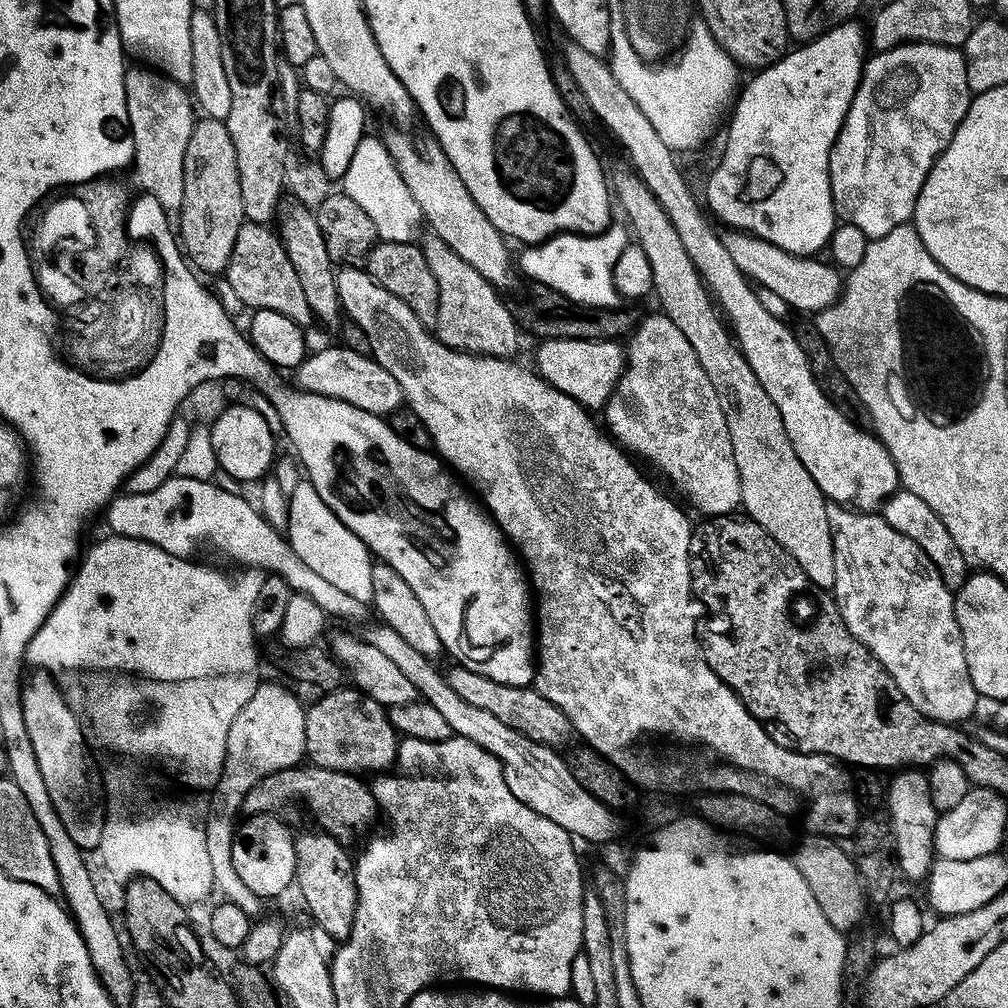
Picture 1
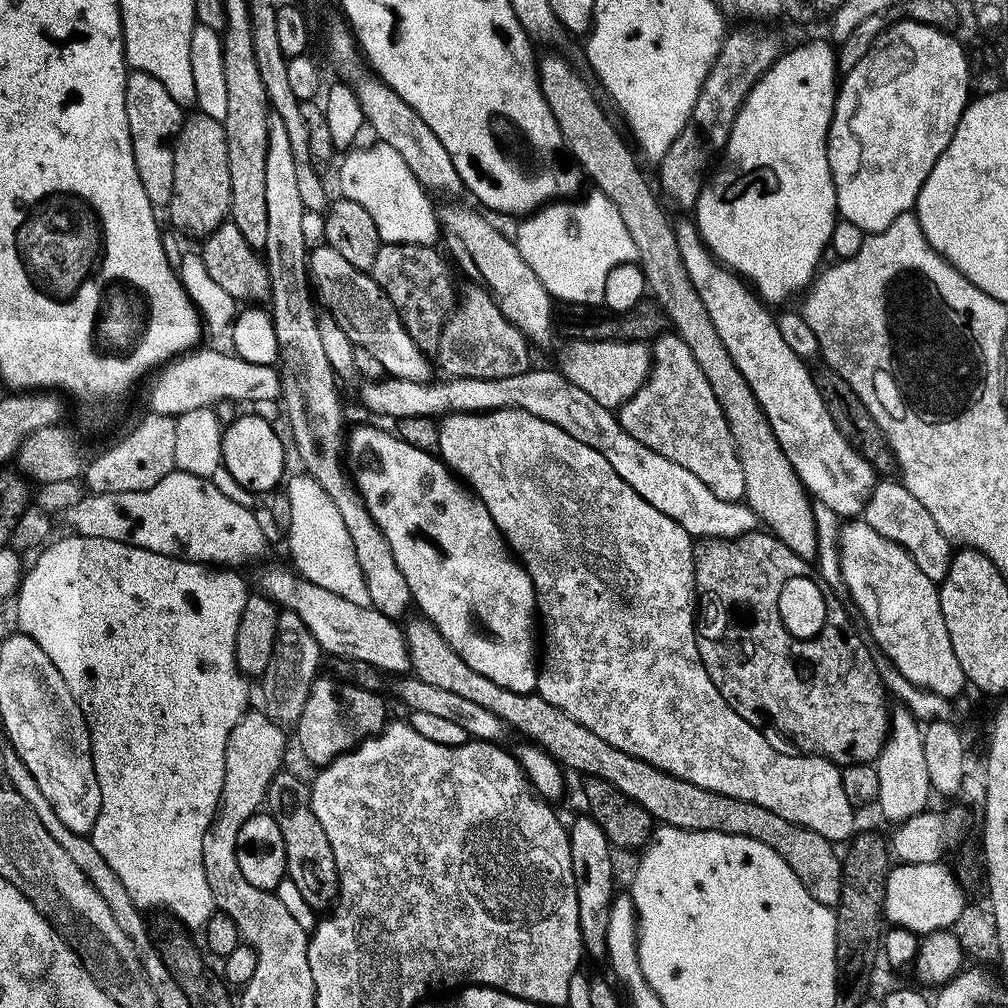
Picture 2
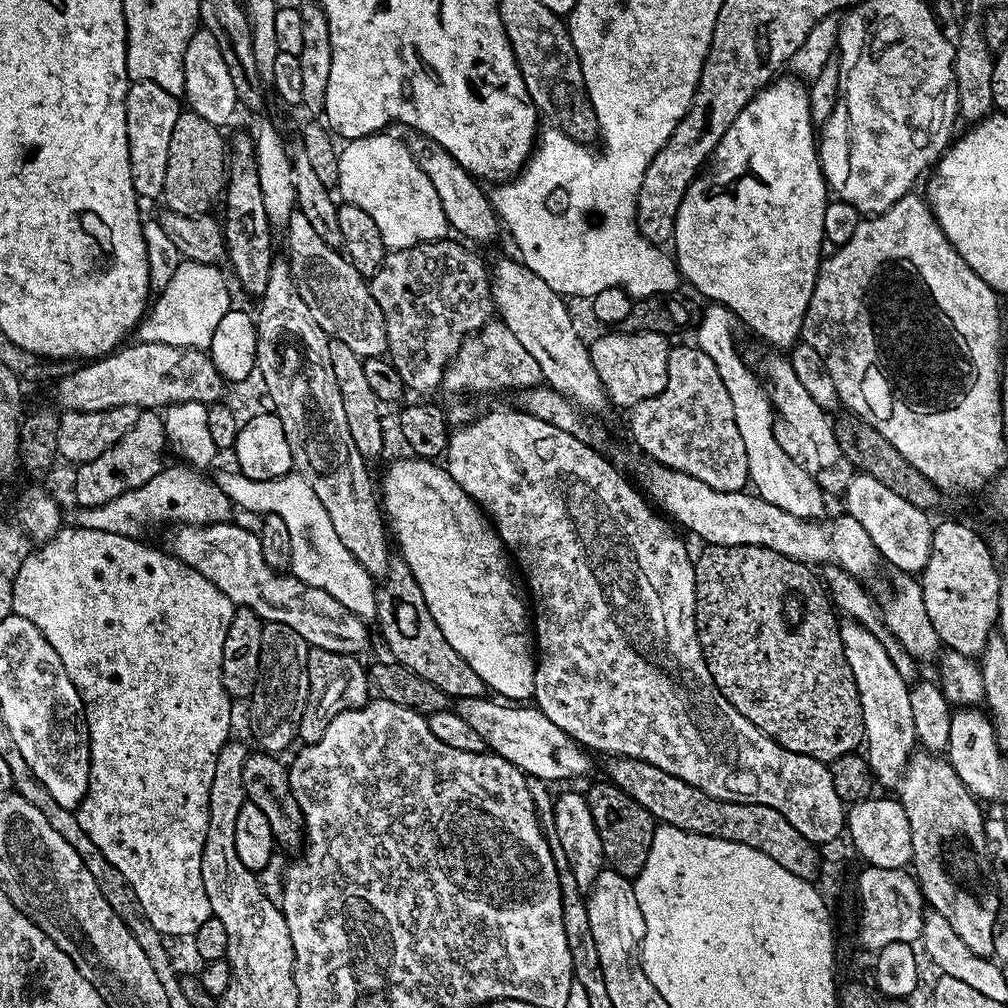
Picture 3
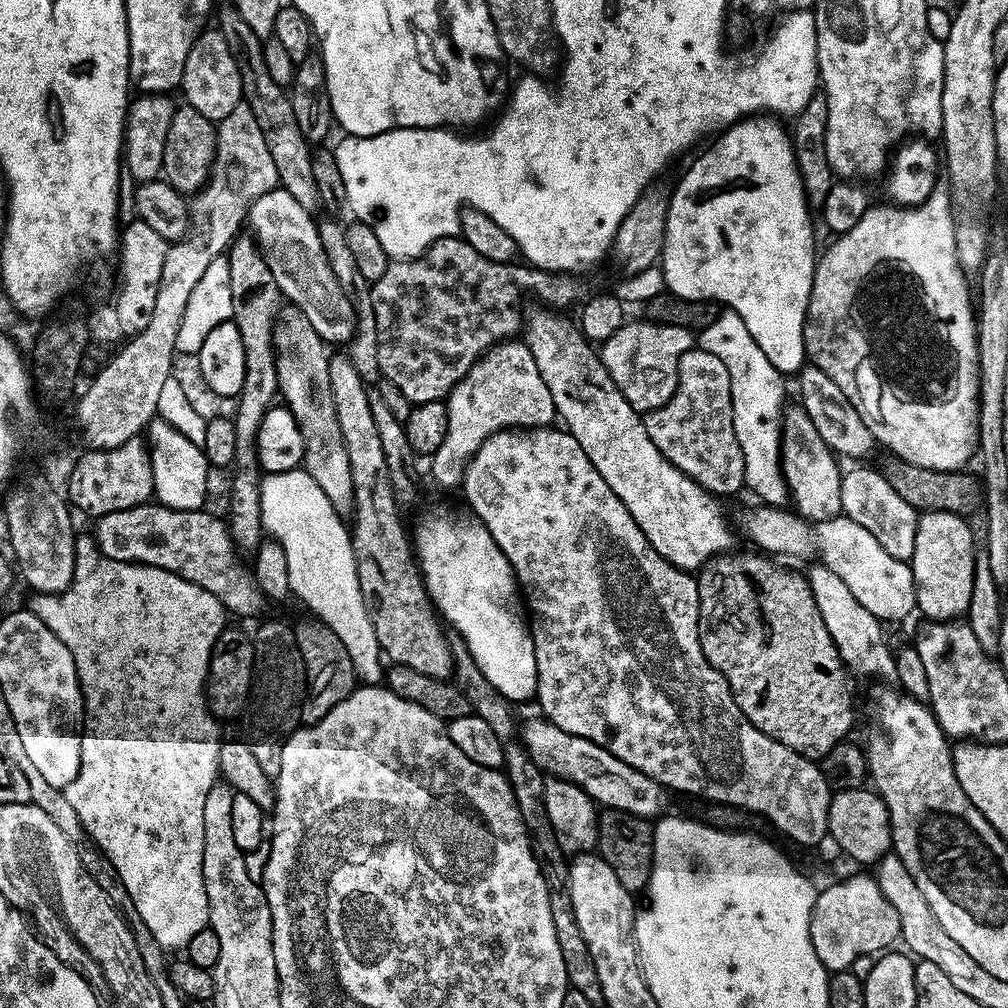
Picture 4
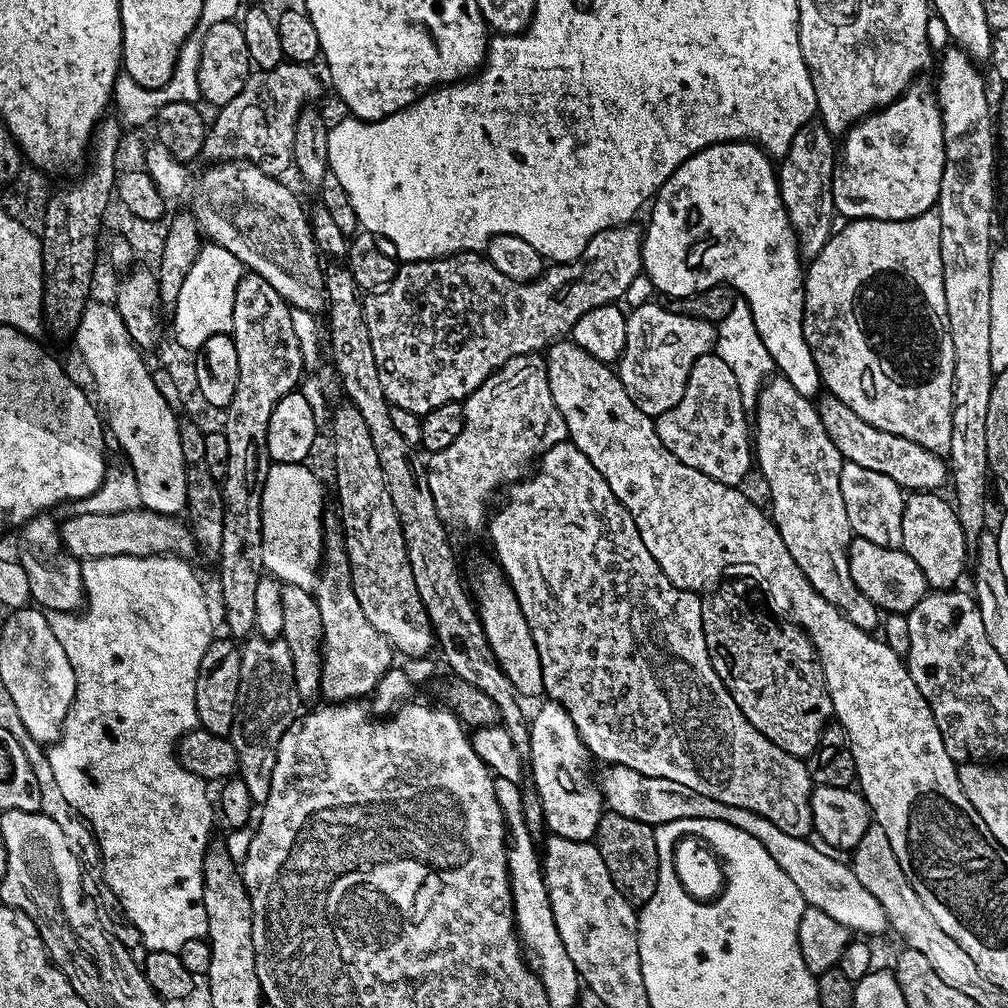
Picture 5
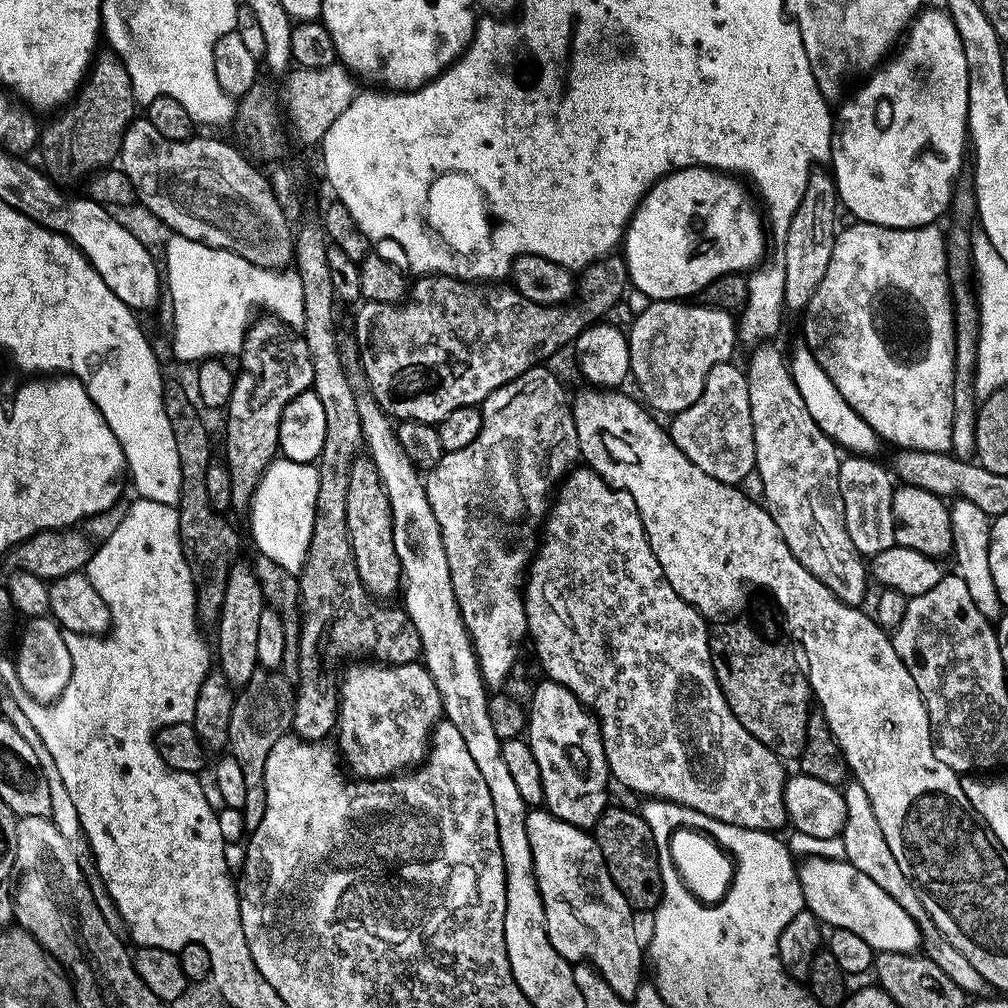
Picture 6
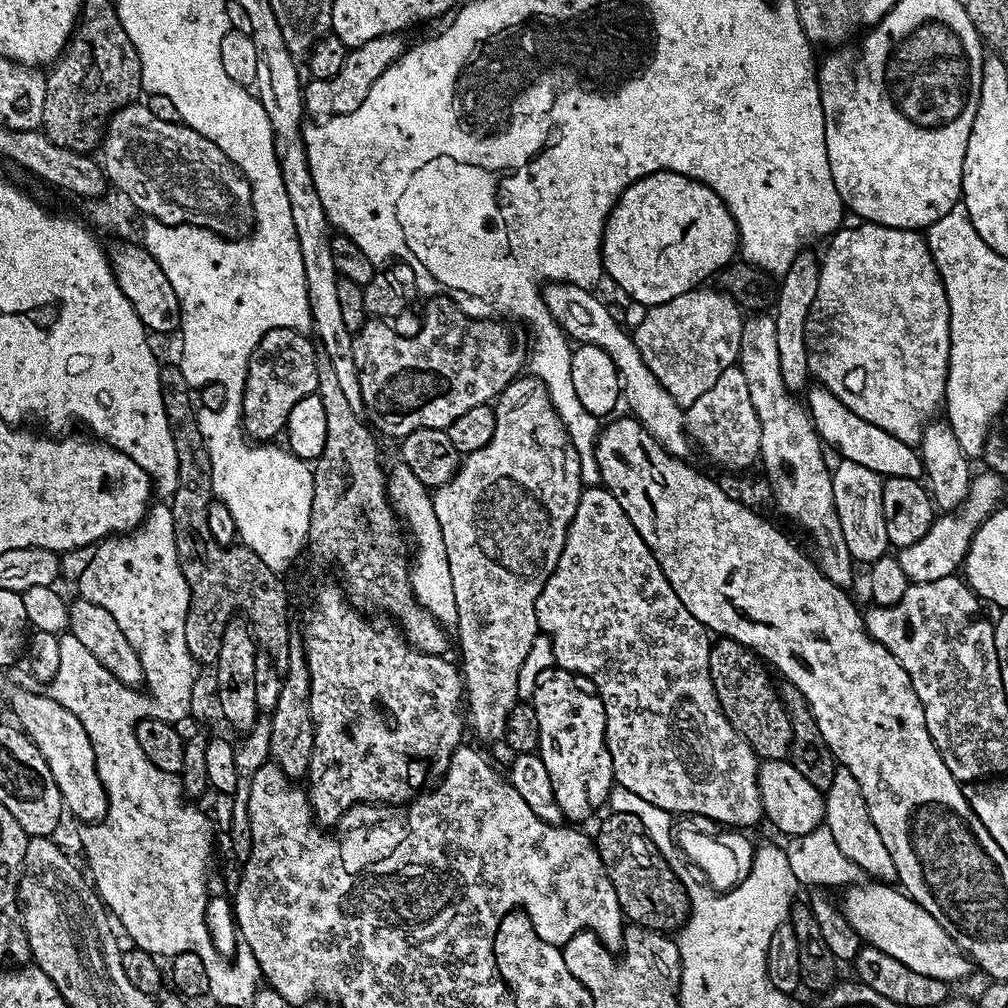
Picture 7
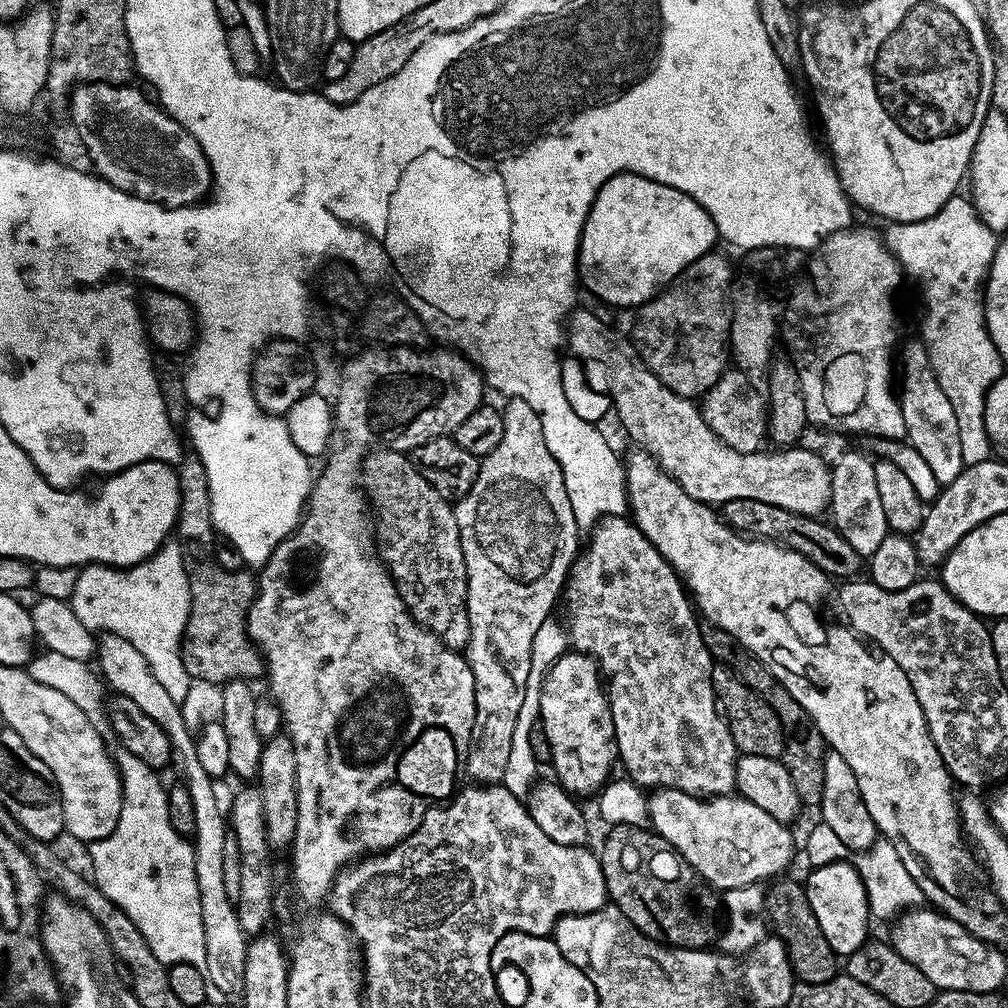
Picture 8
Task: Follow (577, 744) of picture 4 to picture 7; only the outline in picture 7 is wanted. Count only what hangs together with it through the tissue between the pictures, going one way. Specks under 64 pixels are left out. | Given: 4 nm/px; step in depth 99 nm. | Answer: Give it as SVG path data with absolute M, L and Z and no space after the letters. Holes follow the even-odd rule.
M868 883L872 884L850 889L842 899L844 917L867 947L890 954L890 958L902 962L902 966L910 966L914 974L926 974L945 982L964 980L974 972L968 955L960 949L958 942L954 942L954 938L950 938L950 934L946 934L946 930L942 930L942 926L938 926L934 914L918 906L907 892L891 883Z

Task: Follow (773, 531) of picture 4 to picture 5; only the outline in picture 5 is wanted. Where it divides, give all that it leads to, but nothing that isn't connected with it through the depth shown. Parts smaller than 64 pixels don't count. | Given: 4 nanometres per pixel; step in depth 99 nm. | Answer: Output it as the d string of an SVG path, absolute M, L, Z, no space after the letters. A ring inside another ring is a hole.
M853 539L848 546L848 565L854 586L858 586L858 590L862 590L862 594L885 613L907 614L930 591L922 570L918 570L918 562L914 562L914 558L910 558L901 547L874 546L869 540Z

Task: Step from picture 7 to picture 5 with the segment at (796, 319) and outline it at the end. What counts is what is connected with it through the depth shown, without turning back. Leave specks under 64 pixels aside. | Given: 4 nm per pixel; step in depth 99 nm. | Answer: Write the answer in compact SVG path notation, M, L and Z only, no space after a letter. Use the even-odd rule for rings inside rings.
M813 122L803 127L794 136L788 155L783 159L778 170L780 196L795 230L796 244L801 257L808 262L817 257L832 237L838 213L834 206L834 174L838 163L838 144L833 133L823 123Z

